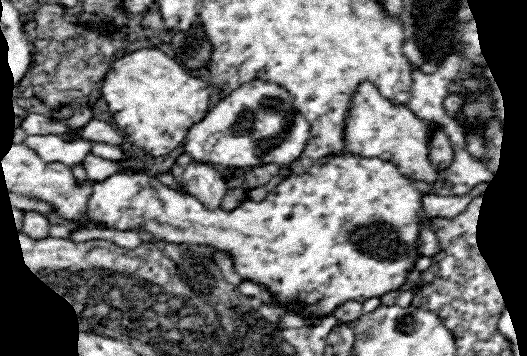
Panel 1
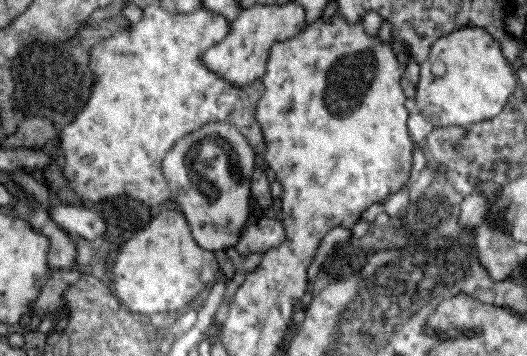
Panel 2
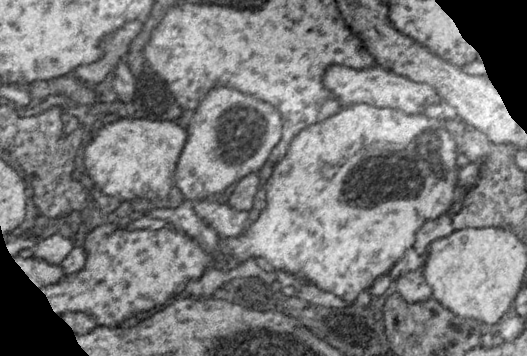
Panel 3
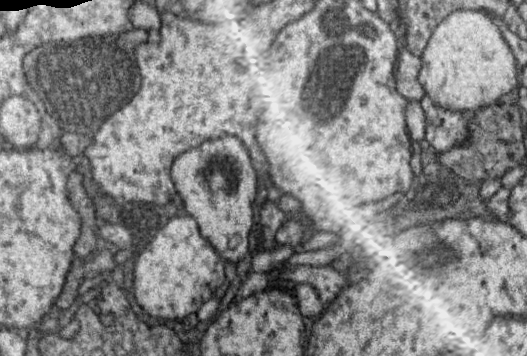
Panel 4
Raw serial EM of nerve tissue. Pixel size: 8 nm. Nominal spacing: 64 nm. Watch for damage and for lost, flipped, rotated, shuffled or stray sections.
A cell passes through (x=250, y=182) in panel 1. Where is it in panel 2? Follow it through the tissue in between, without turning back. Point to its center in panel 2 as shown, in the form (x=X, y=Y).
(x=261, y=189)

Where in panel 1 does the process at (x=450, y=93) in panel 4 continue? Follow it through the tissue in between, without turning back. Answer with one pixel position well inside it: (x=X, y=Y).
(x=402, y=350)

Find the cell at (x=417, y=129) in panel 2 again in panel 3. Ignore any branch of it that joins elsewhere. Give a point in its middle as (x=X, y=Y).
(x=411, y=286)

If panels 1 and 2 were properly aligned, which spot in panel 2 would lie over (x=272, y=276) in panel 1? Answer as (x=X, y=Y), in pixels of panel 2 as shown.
(x=361, y=192)

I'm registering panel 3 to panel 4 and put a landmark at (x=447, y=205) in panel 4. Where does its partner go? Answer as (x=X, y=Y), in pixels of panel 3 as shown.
(x=357, y=346)

